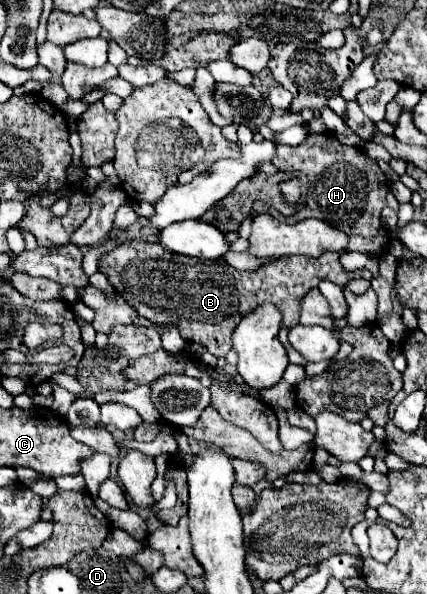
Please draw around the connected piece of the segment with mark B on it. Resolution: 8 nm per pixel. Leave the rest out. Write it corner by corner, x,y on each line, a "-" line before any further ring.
144,240
122,242
116,250
102,256
100,272
108,276
108,282
138,314
156,324
176,326
186,342
206,346
216,358
228,354
234,328
258,306
272,302
282,312
282,324
298,324
302,296
310,288
316,288
322,280
330,280
342,288
348,284
348,280
372,280
368,270
354,270
346,276
346,270
334,252
322,254
318,260
308,256
284,256
278,258
278,262
260,266
260,270
244,272
228,266
224,258
202,260
172,254
156,242

